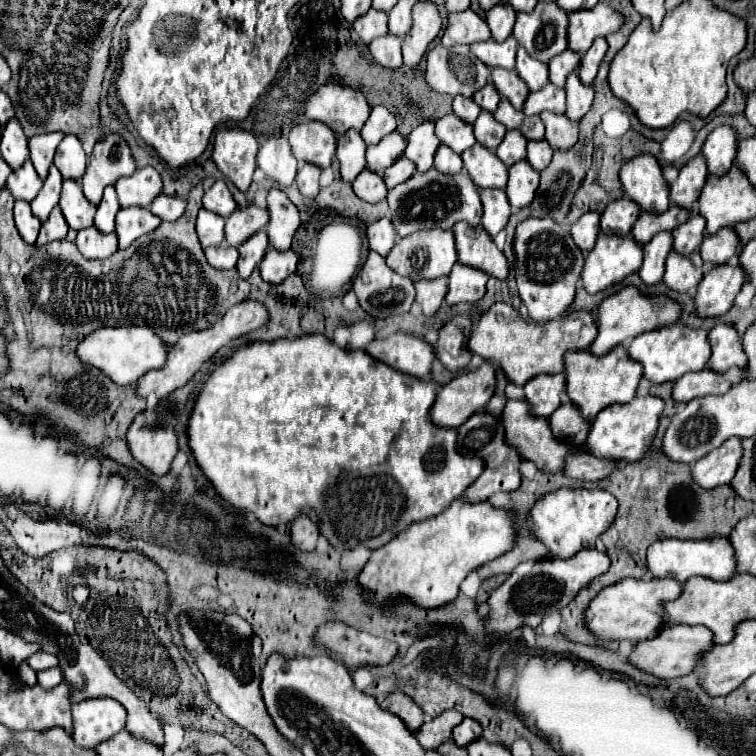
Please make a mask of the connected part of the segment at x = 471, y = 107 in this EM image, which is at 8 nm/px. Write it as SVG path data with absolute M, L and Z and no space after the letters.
M462 95L454 97L454 115L458 119L462 119L464 123L474 123L474 119L480 115L480 111L482 109L472 99L466 99Z

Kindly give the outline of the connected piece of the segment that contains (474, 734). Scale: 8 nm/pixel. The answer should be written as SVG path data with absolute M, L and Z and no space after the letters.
M464 719L464 723L454 727L454 741L458 743L458 747L466 747L468 743L472 743L472 739L480 737L482 737L482 727L474 719Z

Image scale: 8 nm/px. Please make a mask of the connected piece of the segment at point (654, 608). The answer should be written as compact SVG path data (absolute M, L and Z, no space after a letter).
M624 579L610 587L604 587L586 607L584 611L584 625L604 641L644 641L654 635L666 625L666 611L662 603L678 599L682 593L682 583L676 579Z

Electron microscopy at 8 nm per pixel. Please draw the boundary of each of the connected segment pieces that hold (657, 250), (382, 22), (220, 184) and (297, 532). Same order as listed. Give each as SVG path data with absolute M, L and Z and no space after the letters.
M668 231L654 235L654 239L642 247L644 261L638 271L642 283L656 285L658 281L662 281L664 261L666 261L666 255L670 253L670 249L672 249L672 233L668 233Z
M370 9L366 15L358 17L352 27L358 33L358 37L362 39L362 43L368 45L372 39L388 33L388 15L382 11Z
M216 181L206 193L204 193L204 209L228 217L236 209L236 201L232 199L232 193L228 191L224 181Z
M300 515L300 517L292 523L290 539L292 539L292 545L298 547L300 551L304 551L304 553L314 551L314 549L316 549L316 541L318 541L316 523L312 523L310 517Z

